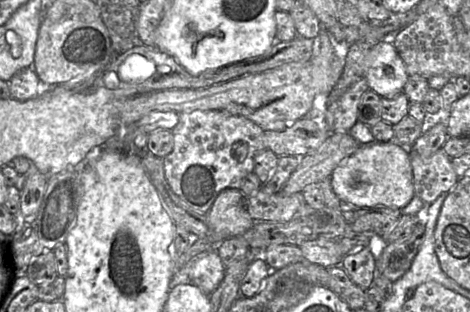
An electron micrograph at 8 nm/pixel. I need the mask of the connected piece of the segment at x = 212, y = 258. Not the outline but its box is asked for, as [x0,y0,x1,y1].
[186,249,225,295]

